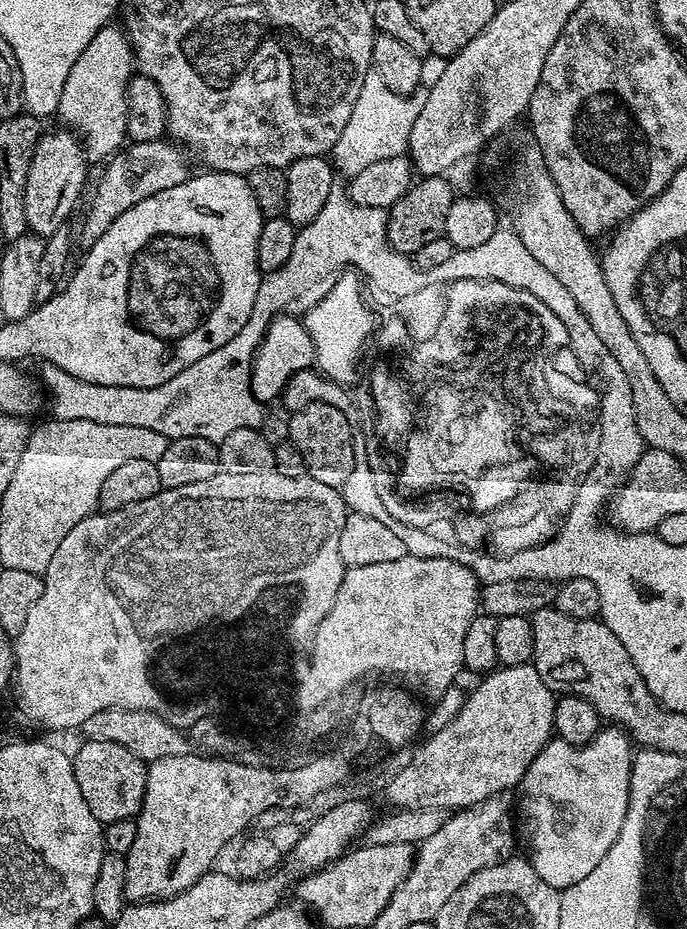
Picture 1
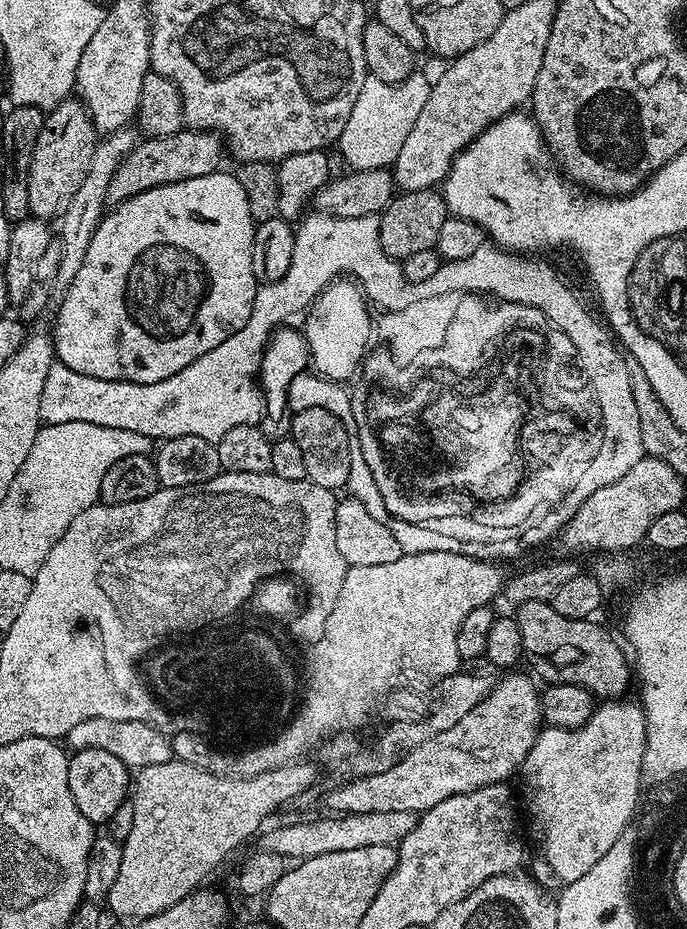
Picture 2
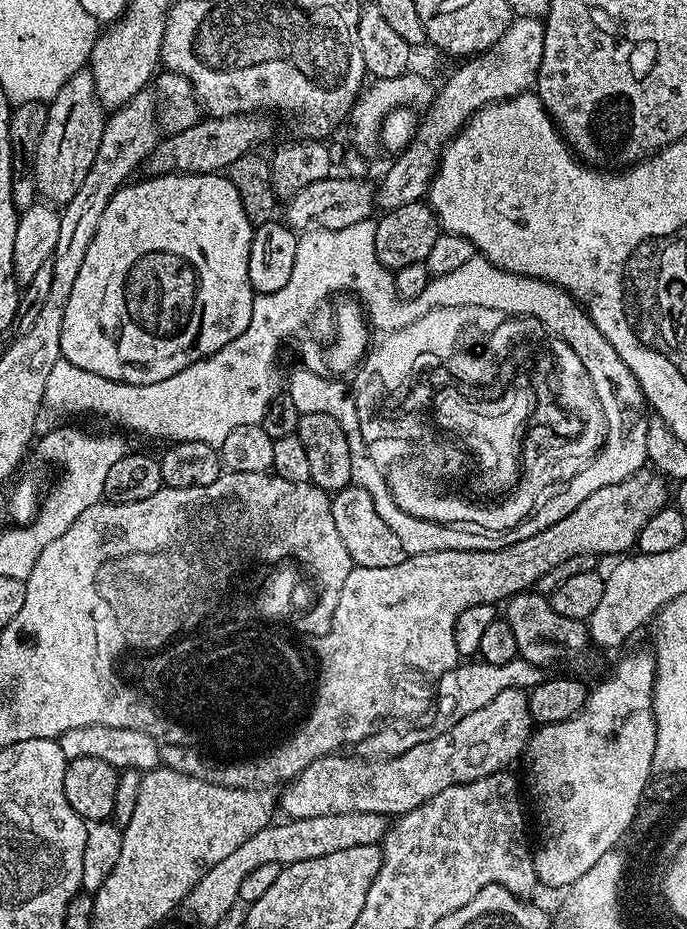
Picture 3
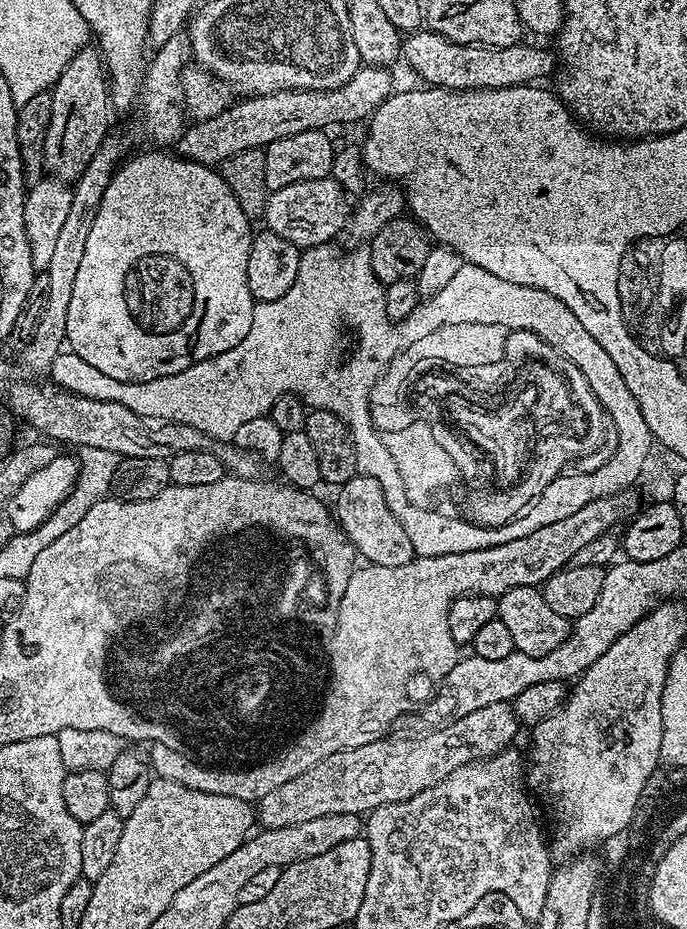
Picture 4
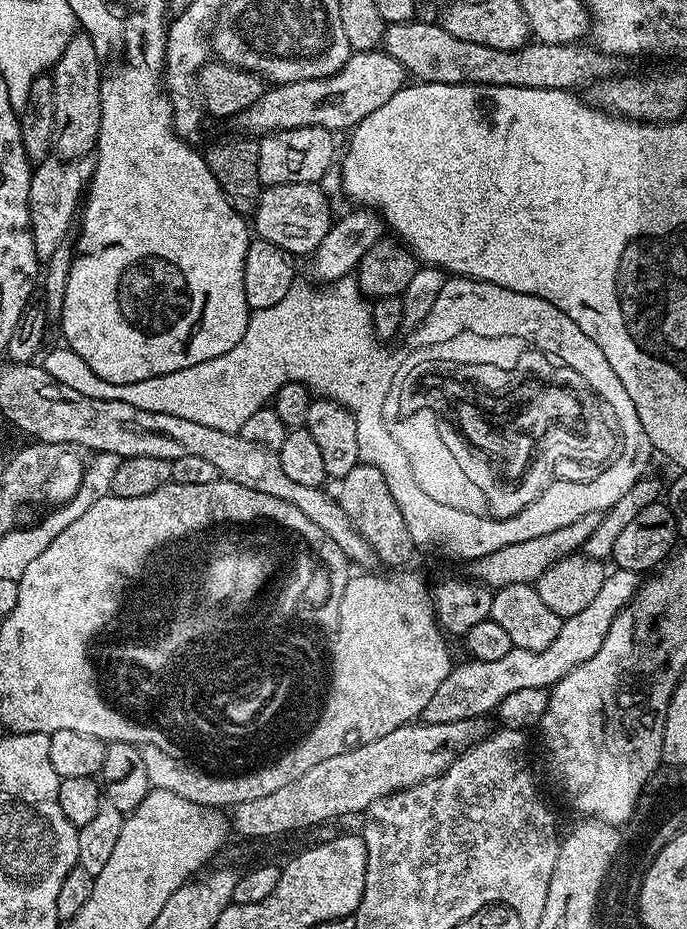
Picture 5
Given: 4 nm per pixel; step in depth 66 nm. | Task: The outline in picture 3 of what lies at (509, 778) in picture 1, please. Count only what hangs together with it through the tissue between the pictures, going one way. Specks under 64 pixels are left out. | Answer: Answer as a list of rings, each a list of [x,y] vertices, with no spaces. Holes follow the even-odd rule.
[[[523,688],[502,690],[494,702],[486,702],[482,710],[474,710],[474,714],[466,714],[462,722],[450,727],[445,733],[438,734],[418,746],[407,750],[404,754],[389,756],[387,758],[367,759],[344,756],[348,754],[333,754],[323,756],[302,774],[298,774],[292,781],[283,785],[278,796],[278,808],[289,820],[298,818],[318,818],[322,814],[350,814],[351,812],[369,812],[382,814],[389,818],[405,816],[410,810],[422,806],[434,794],[446,790],[455,784],[469,784],[475,780],[486,778],[495,772],[505,771],[509,766],[521,759],[524,749],[528,747],[528,738],[534,731],[534,721],[528,705],[528,692]]]

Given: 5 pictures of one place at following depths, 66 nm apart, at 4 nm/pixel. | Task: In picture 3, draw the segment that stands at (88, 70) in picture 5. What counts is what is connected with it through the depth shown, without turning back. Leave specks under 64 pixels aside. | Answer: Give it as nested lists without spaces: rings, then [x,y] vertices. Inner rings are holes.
[[[88,70],[73,74],[50,101],[46,130],[42,130],[42,138],[38,138],[34,158],[36,191],[47,203],[63,206],[74,198],[74,194],[78,194],[78,186],[82,186],[86,174],[90,174],[94,154],[98,154],[98,146],[102,143],[105,119],[106,109],[100,103],[94,78]]]

